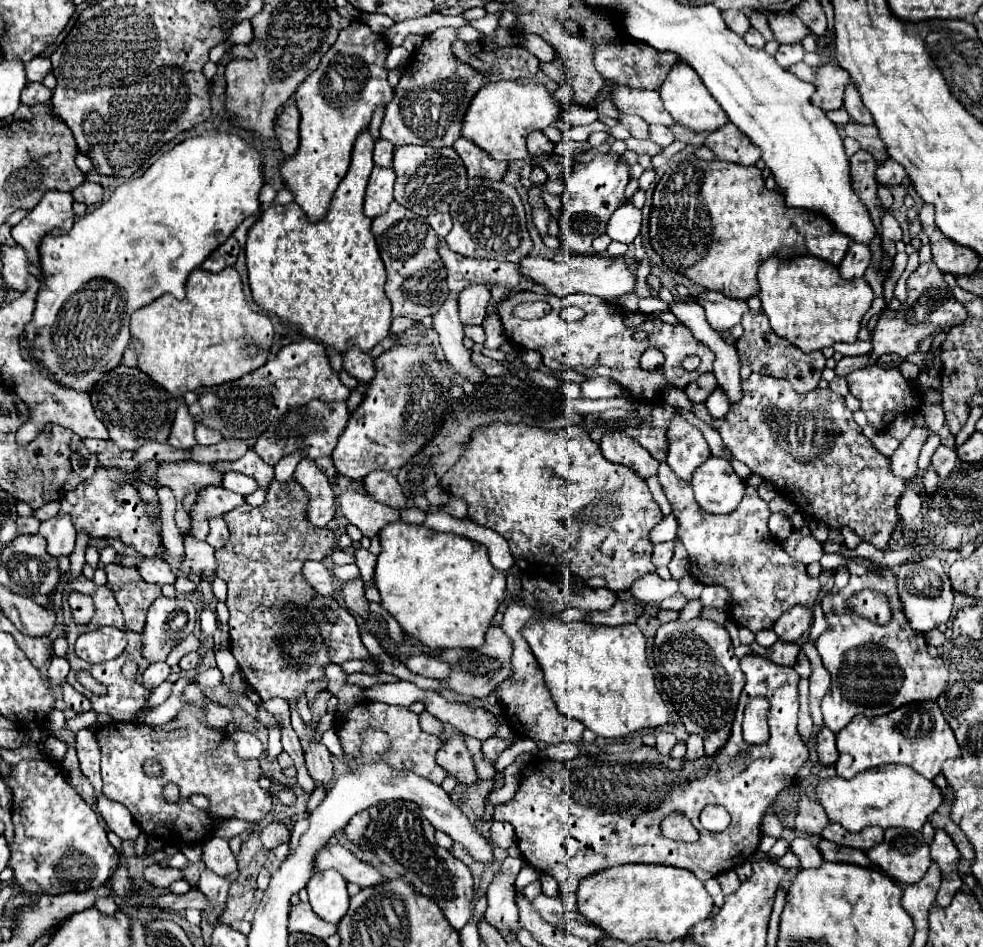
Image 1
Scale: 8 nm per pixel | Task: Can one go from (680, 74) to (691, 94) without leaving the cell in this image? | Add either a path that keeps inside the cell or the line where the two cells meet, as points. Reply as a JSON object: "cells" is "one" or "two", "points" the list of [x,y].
{"cells":"one","points":[[681,84]]}

